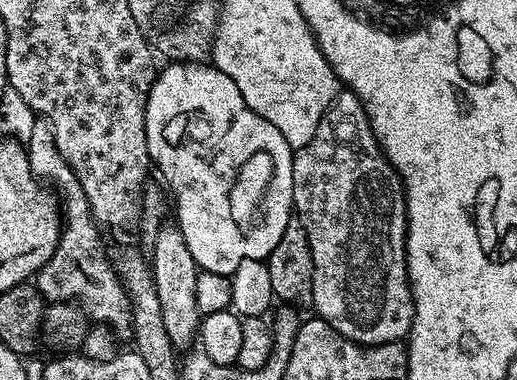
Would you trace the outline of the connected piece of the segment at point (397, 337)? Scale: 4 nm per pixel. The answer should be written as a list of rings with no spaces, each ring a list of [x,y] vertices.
[[[339,91],[308,146],[294,153],[294,212],[312,250],[313,311],[355,344],[396,344],[410,335],[414,299],[406,269],[406,191],[372,134],[368,114],[352,91]]]

